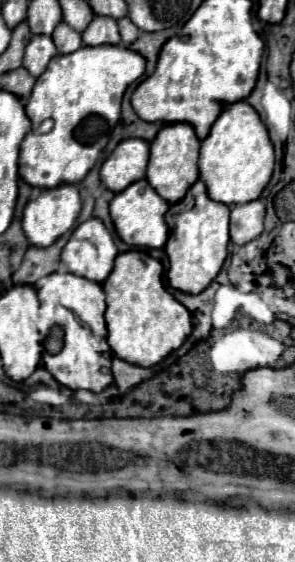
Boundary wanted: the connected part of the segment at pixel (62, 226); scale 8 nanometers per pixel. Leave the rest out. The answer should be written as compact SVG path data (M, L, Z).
M63 184L53 190L43 190L35 200L31 200L25 206L25 236L31 246L47 248L51 246L59 236L63 236L69 228L73 228L77 216L81 210L81 198L75 184Z

